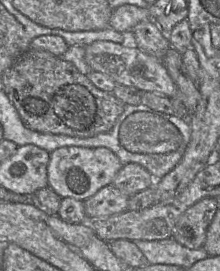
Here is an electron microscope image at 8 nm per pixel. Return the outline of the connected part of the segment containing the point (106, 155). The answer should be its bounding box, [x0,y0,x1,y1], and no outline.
[47,147,121,201]

